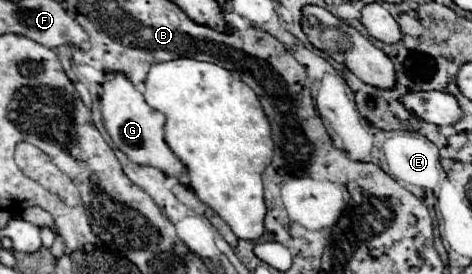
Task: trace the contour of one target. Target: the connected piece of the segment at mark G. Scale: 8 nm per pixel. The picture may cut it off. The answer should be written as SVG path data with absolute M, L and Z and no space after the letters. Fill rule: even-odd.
M122 72L108 74L108 80L102 84L102 96L100 96L100 112L106 132L110 134L112 142L136 164L154 166L170 176L180 178L186 168L184 164L174 156L174 152L164 142L164 114L150 108L144 102L144 96L136 90L136 86L126 78Z

